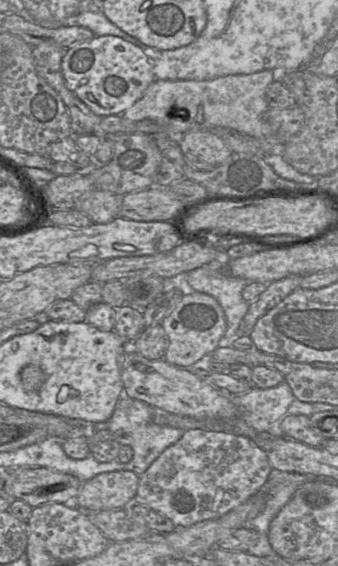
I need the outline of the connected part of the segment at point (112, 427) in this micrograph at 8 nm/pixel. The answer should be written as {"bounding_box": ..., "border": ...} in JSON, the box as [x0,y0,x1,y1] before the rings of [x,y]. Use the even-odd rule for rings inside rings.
{"bounding_box":[92,385,184,475],"border":[[[123,385],[123,394],[121,395],[120,400],[118,401],[115,410],[112,414],[112,417],[105,422],[99,422],[92,425],[92,431],[102,431],[108,430],[114,441],[117,441],[121,445],[128,445],[133,449],[133,457],[128,463],[121,463],[118,459],[111,462],[101,462],[103,465],[111,465],[112,467],[120,468],[120,470],[133,471],[137,475],[142,475],[150,465],[160,456],[160,454],[169,446],[175,444],[181,439],[184,435],[184,430],[173,428],[169,426],[161,426],[152,422],[152,414],[154,413],[154,408],[150,405],[136,399],[128,397],[124,393]]]}

